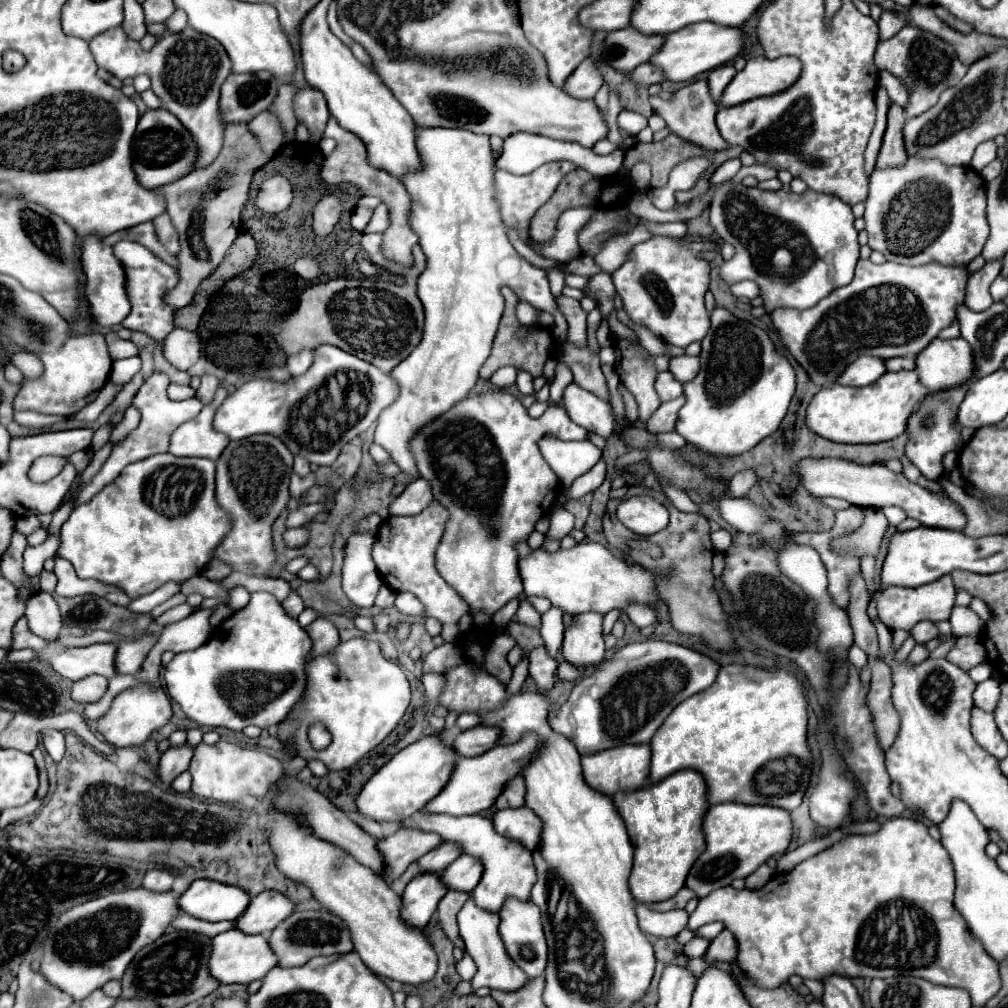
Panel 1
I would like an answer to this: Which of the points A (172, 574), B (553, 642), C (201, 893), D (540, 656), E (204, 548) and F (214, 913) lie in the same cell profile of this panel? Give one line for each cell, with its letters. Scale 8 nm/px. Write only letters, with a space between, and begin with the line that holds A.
A E
B
C F
D

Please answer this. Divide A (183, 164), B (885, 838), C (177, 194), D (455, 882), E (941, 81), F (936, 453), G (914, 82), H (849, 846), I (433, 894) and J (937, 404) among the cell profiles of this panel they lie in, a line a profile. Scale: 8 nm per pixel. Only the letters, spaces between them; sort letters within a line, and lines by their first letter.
A
B H
C
D
E G
F J
I

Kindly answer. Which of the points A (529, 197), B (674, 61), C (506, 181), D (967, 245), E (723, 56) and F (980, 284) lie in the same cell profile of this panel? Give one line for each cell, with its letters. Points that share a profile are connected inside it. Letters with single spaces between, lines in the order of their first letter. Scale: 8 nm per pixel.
A C
B E
D
F

